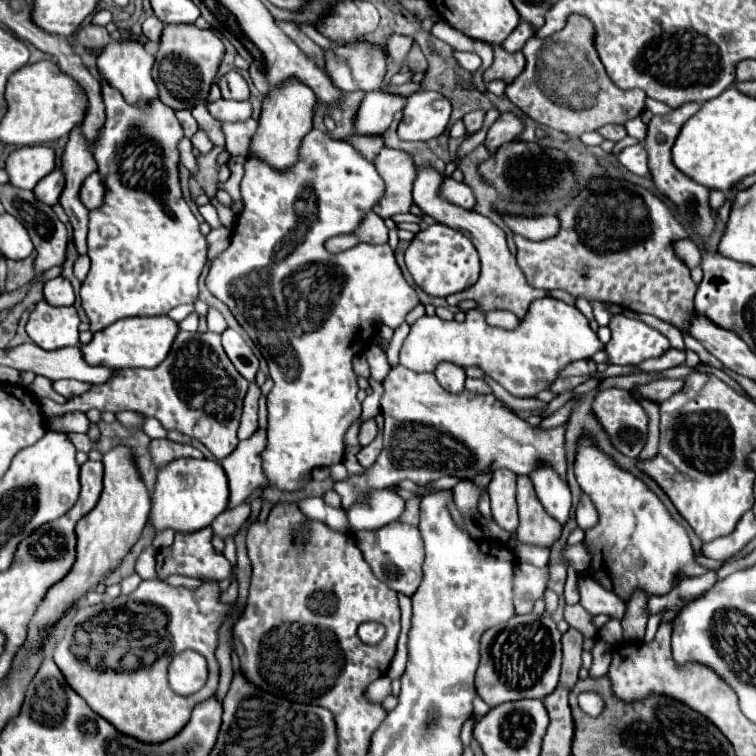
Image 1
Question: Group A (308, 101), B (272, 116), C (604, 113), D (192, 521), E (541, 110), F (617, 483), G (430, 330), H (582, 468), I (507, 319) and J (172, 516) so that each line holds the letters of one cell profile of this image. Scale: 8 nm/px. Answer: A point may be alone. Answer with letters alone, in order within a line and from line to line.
A B
C E
D J
F H
G
I

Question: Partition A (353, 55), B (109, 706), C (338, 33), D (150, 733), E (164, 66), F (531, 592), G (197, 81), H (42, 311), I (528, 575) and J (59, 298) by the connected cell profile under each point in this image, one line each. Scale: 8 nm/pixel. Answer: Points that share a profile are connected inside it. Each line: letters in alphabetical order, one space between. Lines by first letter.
A
B D
C
E G
F I
H
J

